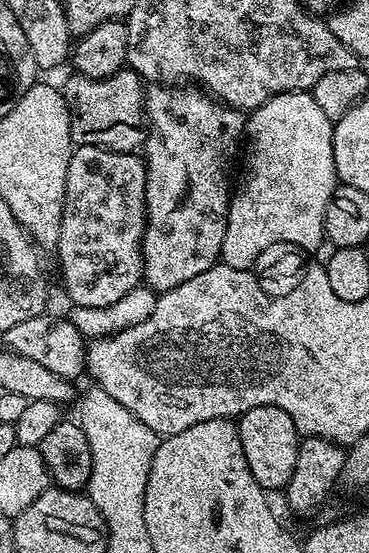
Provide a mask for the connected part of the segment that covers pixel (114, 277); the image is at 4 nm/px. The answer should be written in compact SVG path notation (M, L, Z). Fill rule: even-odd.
M76 145L72 150L70 167L66 171L66 195L62 211L60 238L54 253L60 256L60 277L68 292L69 302L82 307L110 307L142 281L142 258L138 252L137 234L146 224L144 196L148 166L143 156L131 153L116 153L93 145Z

